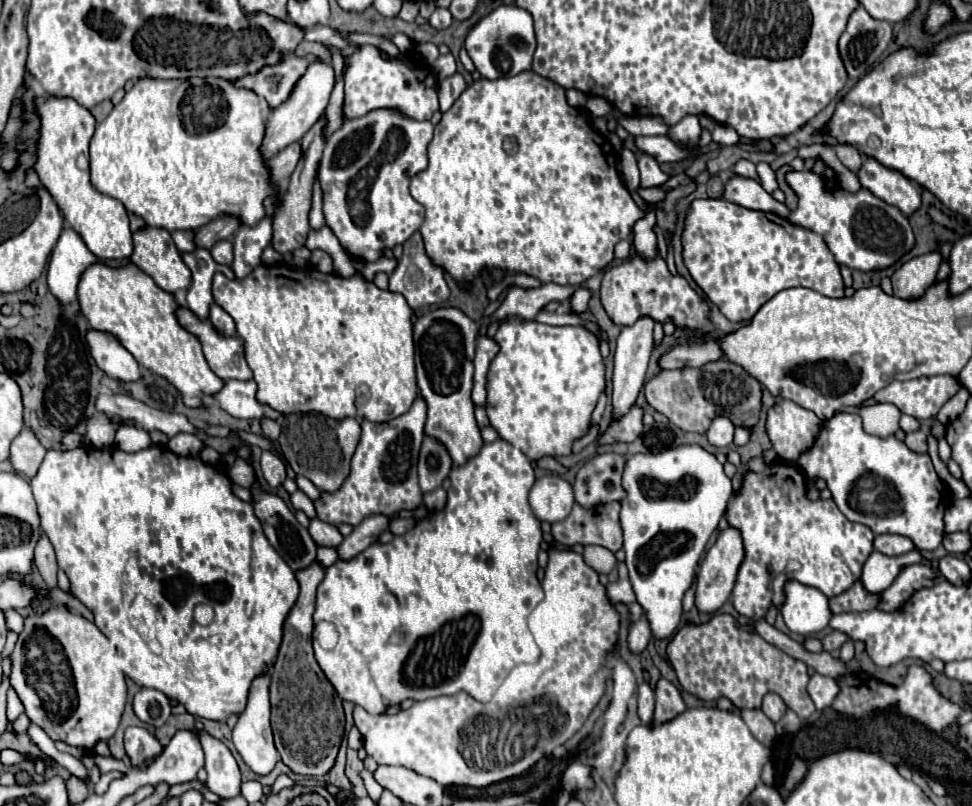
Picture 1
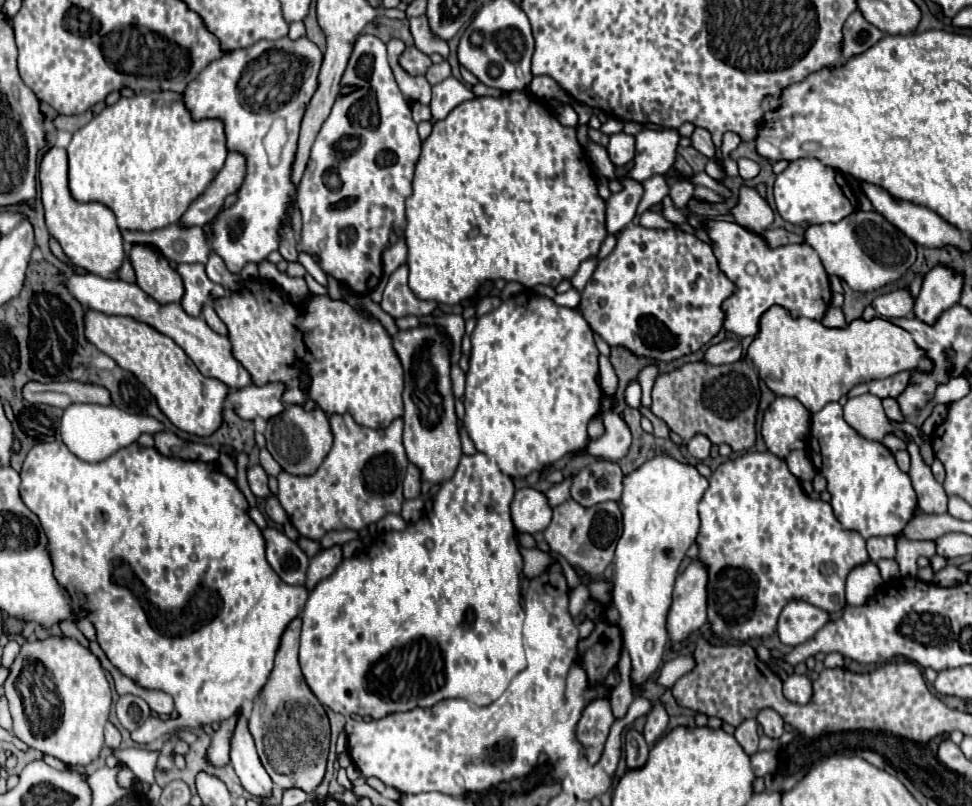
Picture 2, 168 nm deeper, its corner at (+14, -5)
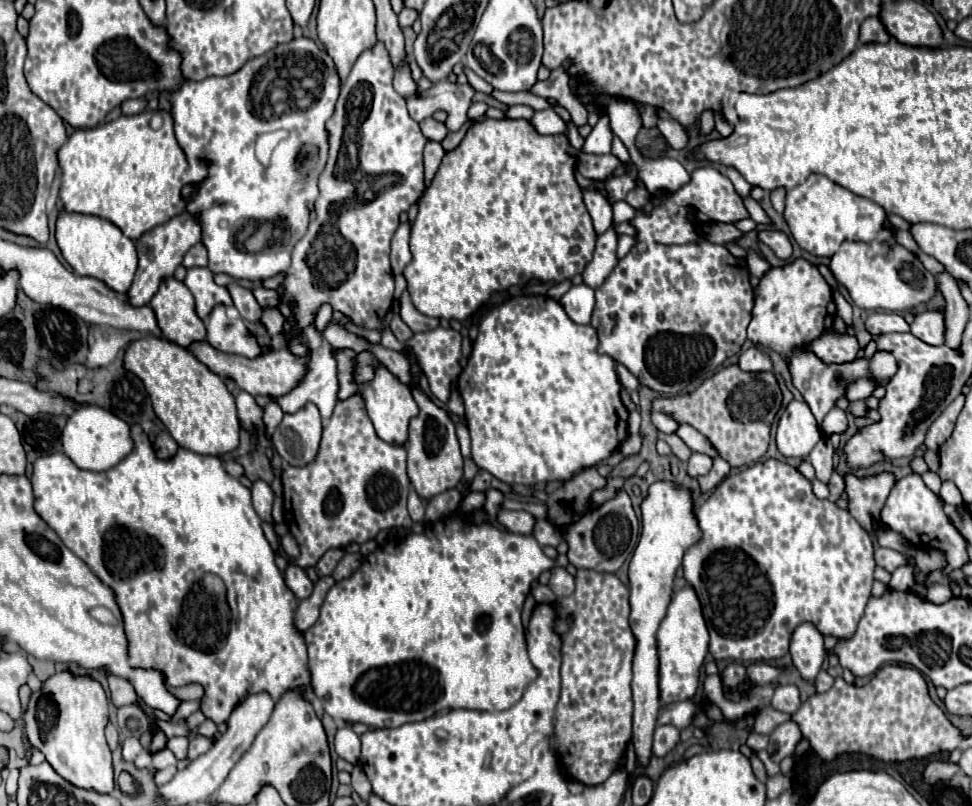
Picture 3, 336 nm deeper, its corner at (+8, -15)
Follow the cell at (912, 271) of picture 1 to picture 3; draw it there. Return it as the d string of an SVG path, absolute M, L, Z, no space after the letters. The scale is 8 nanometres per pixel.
M873 312L867 318L865 326L873 336L887 334L887 332L909 332L909 324L897 312Z

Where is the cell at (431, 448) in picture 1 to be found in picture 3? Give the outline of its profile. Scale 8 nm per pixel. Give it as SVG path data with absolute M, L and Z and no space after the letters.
M415 490L409 492L409 516L413 522L421 522L423 520L423 514L425 514L425 504L423 500L417 496Z

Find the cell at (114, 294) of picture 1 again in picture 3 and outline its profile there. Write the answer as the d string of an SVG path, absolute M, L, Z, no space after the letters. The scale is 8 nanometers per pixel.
M143 336L129 342L125 348L123 366L145 384L157 418L165 424L179 448L187 448L197 454L221 456L239 446L235 398L225 382L199 364L191 352L171 340Z

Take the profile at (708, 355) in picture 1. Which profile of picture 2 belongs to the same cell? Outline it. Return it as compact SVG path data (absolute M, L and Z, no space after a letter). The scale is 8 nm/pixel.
M723 340L719 344L709 346L705 352L705 362L709 364L731 364L743 358L743 346L739 340Z

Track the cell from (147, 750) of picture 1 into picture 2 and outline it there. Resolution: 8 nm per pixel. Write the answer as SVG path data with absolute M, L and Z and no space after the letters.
M107 722L107 726L105 726L105 744L111 746L111 748L119 748L119 742L121 742L119 730L111 722Z

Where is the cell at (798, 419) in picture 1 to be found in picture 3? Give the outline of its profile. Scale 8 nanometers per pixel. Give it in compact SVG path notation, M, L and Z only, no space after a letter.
M791 400L779 418L777 448L789 458L807 458L821 440L819 424L803 400Z

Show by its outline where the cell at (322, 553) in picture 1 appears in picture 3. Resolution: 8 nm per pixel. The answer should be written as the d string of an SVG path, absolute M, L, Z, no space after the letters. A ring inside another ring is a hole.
M131 426L131 436L135 442L133 452L107 472L81 470L69 456L55 452L37 458L31 476L35 512L113 590L123 614L129 664L133 668L159 670L169 688L181 688L191 682L201 684L205 688L201 712L217 726L231 716L247 694L267 692L277 700L289 688L303 684L307 686L305 698L313 700L307 648L303 632L295 628L297 598L285 586L275 564L273 548L251 504L251 490L229 476L215 456L179 448L171 460L159 460L139 426ZM143 538L159 548L143 548Z

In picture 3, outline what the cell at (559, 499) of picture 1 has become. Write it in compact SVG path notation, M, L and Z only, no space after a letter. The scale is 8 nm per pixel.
M501 510L497 520L511 532L531 536L535 528L535 516L525 510Z

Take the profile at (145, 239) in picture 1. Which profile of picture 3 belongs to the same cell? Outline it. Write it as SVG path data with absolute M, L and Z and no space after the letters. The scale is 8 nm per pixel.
M163 280L149 304L167 340L187 348L191 342L205 338L205 326L195 314L195 300L183 282Z

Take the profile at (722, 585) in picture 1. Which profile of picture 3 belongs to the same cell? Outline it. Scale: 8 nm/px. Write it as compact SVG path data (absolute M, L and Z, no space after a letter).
M689 584L683 590L673 594L671 604L667 608L667 616L663 618L663 622L657 630L657 644L659 644L661 702L669 704L669 702L679 702L679 700L691 698L699 684L699 670L701 670L701 664L707 654L709 632L705 626L699 598Z

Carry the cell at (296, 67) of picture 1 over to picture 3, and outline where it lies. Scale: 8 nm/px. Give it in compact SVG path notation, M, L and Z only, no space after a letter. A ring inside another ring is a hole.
M295 38L287 44L279 44L271 52L251 58L241 70L229 76L209 76L199 82L187 80L171 94L177 142L189 164L197 164L201 158L209 160L209 178L197 190L197 196L187 202L187 212L199 214L201 218L201 242L209 252L211 272L223 272L235 280L265 280L289 270L291 250L305 234L311 208L319 196L317 176L327 160L325 122L333 116L337 96L339 76L335 64L329 54L309 38ZM279 128L289 130L289 138L277 146L271 164L263 166L255 156L255 140L263 132Z

